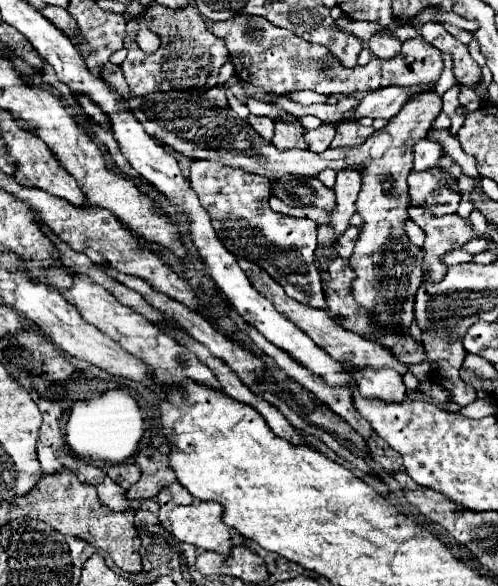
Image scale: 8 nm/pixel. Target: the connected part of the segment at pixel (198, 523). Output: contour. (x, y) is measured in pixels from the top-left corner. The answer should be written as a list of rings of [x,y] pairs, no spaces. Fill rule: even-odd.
[[[167,490],[159,492],[159,524],[171,532],[177,540],[185,544],[193,544],[201,550],[213,550],[219,554],[229,554],[231,552],[231,528],[223,522],[223,508],[217,502],[193,502],[191,506],[179,506],[173,502],[171,494]]]

